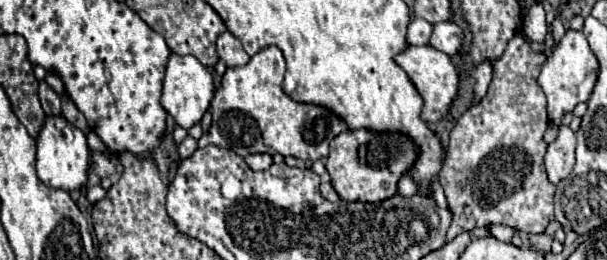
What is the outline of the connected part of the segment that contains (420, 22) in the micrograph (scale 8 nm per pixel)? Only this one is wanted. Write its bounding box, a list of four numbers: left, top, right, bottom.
[408,17,432,45]

